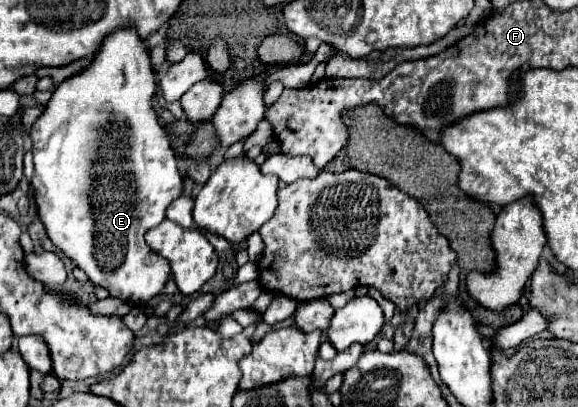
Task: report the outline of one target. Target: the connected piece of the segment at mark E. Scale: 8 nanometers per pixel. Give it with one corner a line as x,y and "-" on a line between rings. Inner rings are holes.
121,26
101,42
93,62
85,70
55,88
45,112
31,126
35,162
31,186
47,236
95,286
103,286
109,290
109,296
133,304
153,300
171,278
171,264
161,254
155,254
143,236
165,220
165,210
181,196
183,184
175,150
153,110
153,94
155,80
149,48
143,38
137,36
135,26
-
109,142
123,142
123,146
109,146
-
95,190
119,190
119,196
113,194
113,198
103,204
103,198

